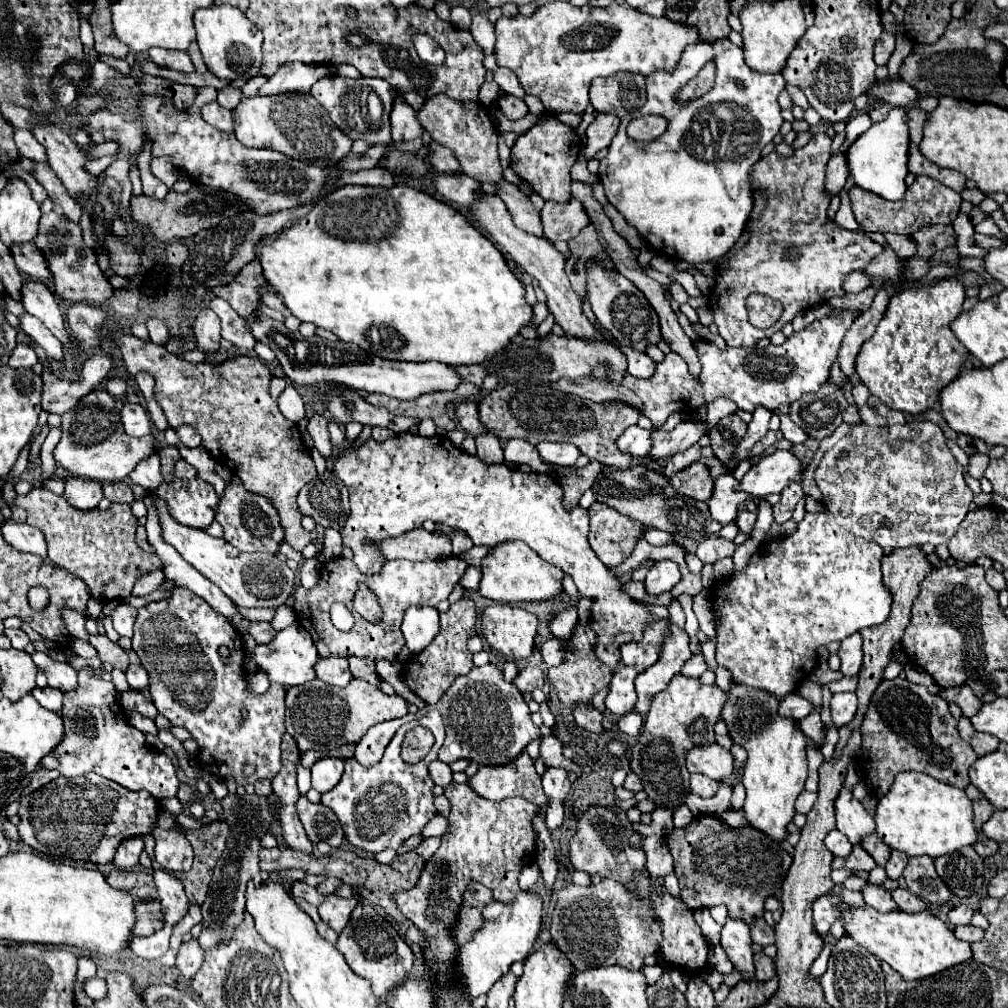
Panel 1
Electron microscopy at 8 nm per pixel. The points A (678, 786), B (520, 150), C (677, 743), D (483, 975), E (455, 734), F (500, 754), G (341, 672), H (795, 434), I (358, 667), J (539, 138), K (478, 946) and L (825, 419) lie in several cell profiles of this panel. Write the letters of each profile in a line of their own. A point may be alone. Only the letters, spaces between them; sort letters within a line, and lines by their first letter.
A C
B J
D K
E F
G
H
I
L

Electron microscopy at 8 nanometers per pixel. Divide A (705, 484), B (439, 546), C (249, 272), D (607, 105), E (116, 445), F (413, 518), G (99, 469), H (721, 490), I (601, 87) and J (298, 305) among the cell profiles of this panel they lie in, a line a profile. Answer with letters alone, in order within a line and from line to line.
A
B
C
D I
E G
F
H
J

